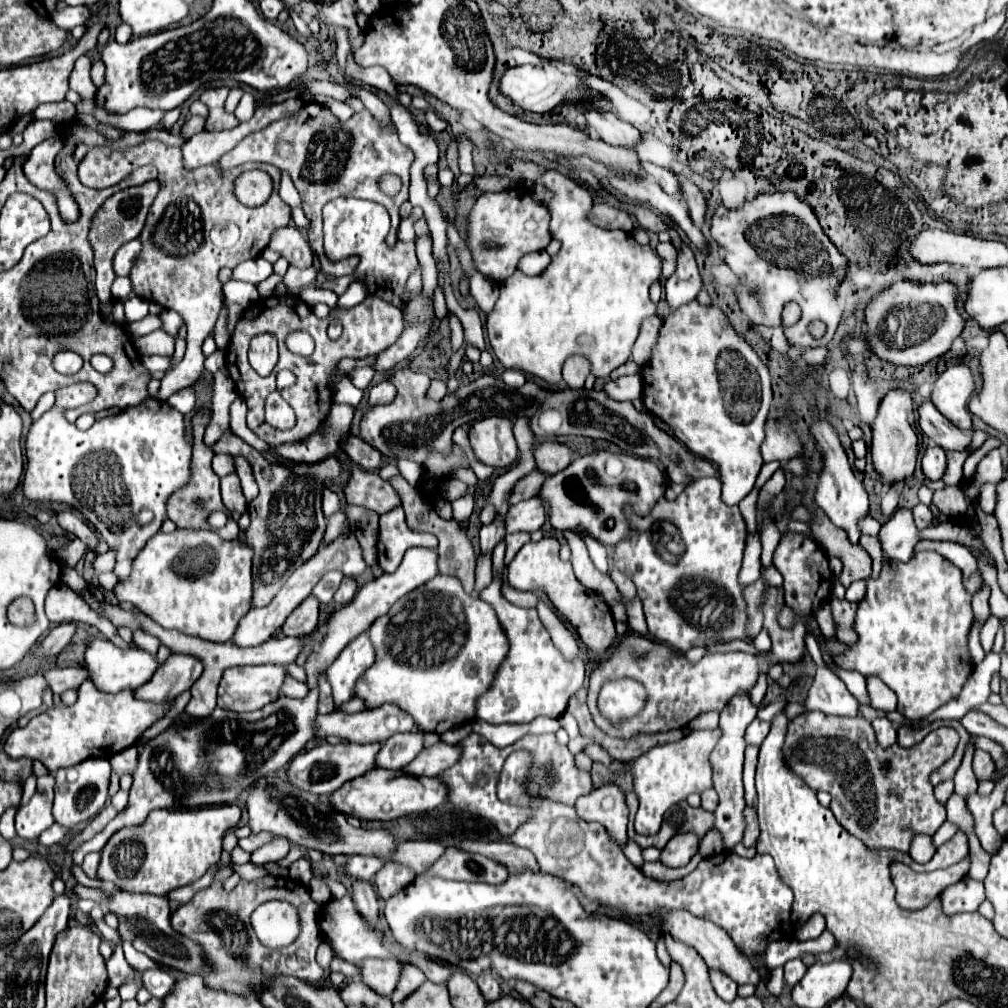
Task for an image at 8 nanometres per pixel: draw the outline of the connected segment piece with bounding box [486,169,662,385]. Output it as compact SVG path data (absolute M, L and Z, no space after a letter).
M550 169L540 177L540 181L552 193L552 199L546 205L552 213L550 233L554 239L562 241L562 247L552 257L544 273L528 277L522 271L516 271L500 285L500 297L486 319L489 343L494 356L506 368L522 370L548 381L550 385L558 385L562 381L562 363L566 357L576 353L590 359L592 373L596 377L608 377L610 371L628 361L640 323L656 313L656 305L650 301L648 289L660 277L662 261L650 245L636 243L630 233L608 231L592 225L586 219L586 213L592 207L592 195L572 179Z

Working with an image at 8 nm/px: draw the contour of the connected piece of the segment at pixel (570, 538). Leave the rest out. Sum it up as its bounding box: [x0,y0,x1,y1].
[562,529,624,603]

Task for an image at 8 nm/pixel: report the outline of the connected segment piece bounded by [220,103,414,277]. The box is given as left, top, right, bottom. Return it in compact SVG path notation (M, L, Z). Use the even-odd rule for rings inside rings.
M308 103L296 117L286 117L278 123L268 125L262 131L256 131L244 137L232 151L228 151L220 165L224 169L238 167L246 161L264 161L278 169L290 171L290 177L302 197L304 215L310 219L308 227L308 243L312 251L320 259L320 271L326 277L342 277L354 273L359 263L357 256L342 259L338 263L328 261L322 249L322 207L336 197L358 197L370 199L386 207L392 217L392 227L386 237L388 245L396 243L396 231L400 223L398 207L408 199L408 185L410 185L410 165L414 161L412 149L398 141L396 129L380 129L380 125L372 119L372 115L364 109L362 113L354 113L346 125L338 123L338 119L330 113L328 107L318 103ZM382 173L398 173L402 177L402 191L396 197L386 197L378 189L378 175Z

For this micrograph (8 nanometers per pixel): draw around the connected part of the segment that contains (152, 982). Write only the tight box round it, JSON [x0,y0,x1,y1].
[140,969,174,999]

